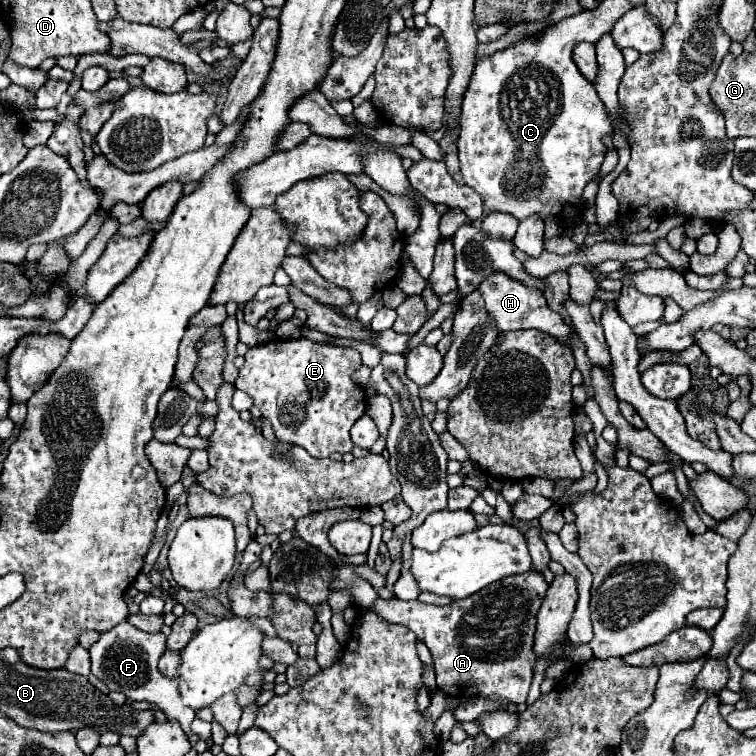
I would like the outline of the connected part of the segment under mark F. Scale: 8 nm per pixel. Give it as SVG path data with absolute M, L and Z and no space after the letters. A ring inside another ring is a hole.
M122 622L112 630L104 632L102 638L96 644L92 644L90 648L92 674L98 676L110 690L124 692L130 700L146 700L156 704L168 716L168 720L180 722L188 740L194 744L200 740L200 736L190 730L190 722L194 720L196 714L180 702L180 694L176 694L176 678L164 678L156 668L160 656L164 654L164 642L166 642L164 634L146 634L134 628L132 624Z

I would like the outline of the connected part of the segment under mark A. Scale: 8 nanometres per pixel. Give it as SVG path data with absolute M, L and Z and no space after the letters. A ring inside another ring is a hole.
M530 570L528 574L516 574L512 578L502 578L500 582L494 582L492 586L486 586L482 592L476 592L464 600L452 600L448 606L434 606L424 604L420 600L402 602L398 598L392 600L376 600L376 612L384 616L392 624L408 626L418 640L422 640L434 658L436 668L436 682L438 690L448 696L498 696L502 700L522 704L526 702L528 688L532 684L534 676L534 664L538 656L534 654L534 630L536 630L536 612L546 596L548 584L542 578L542 574L534 574Z

